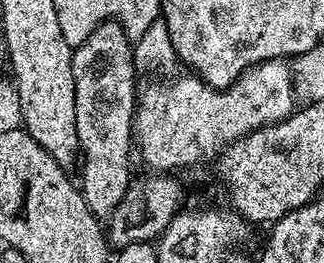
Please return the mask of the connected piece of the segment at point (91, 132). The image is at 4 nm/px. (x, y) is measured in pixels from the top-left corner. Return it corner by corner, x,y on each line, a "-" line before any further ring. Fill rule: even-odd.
106,22
103,24
99,24
95,31
93,31
91,35
88,38
86,38
86,40
84,40
82,44
80,44
79,47
73,49
73,77
75,78
75,126
77,127
77,146
79,149
79,165
81,164
81,180
79,176
79,187
81,190
81,197
85,199
85,201
87,202
87,206
99,218
108,218
112,216
113,211
115,211
116,208
119,206
119,202
123,202
123,198
125,197
125,191
128,190
131,183
131,175
129,176
129,148
131,152
131,145
134,143
135,140
133,134
133,113
135,111
135,105
137,103
137,93
139,91
139,79
137,80
137,75
139,75
139,69
137,65
134,64
133,51
134,45
131,43
129,36
125,33
124,30
121,29
120,24
116,22

